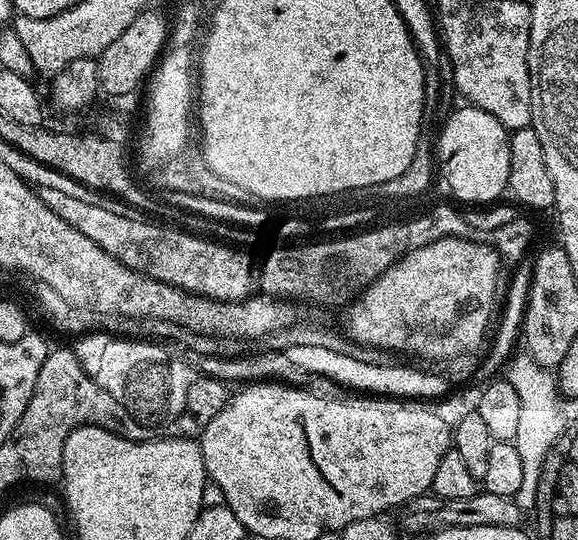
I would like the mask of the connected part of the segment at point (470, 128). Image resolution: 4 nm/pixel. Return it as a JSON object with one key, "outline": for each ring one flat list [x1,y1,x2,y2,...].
{"outline":[[462,104,446,118,442,131,436,137,436,166,442,169,446,186,462,202,482,206,494,202,508,190,510,171,510,134,492,112,484,112,479,106]]}

